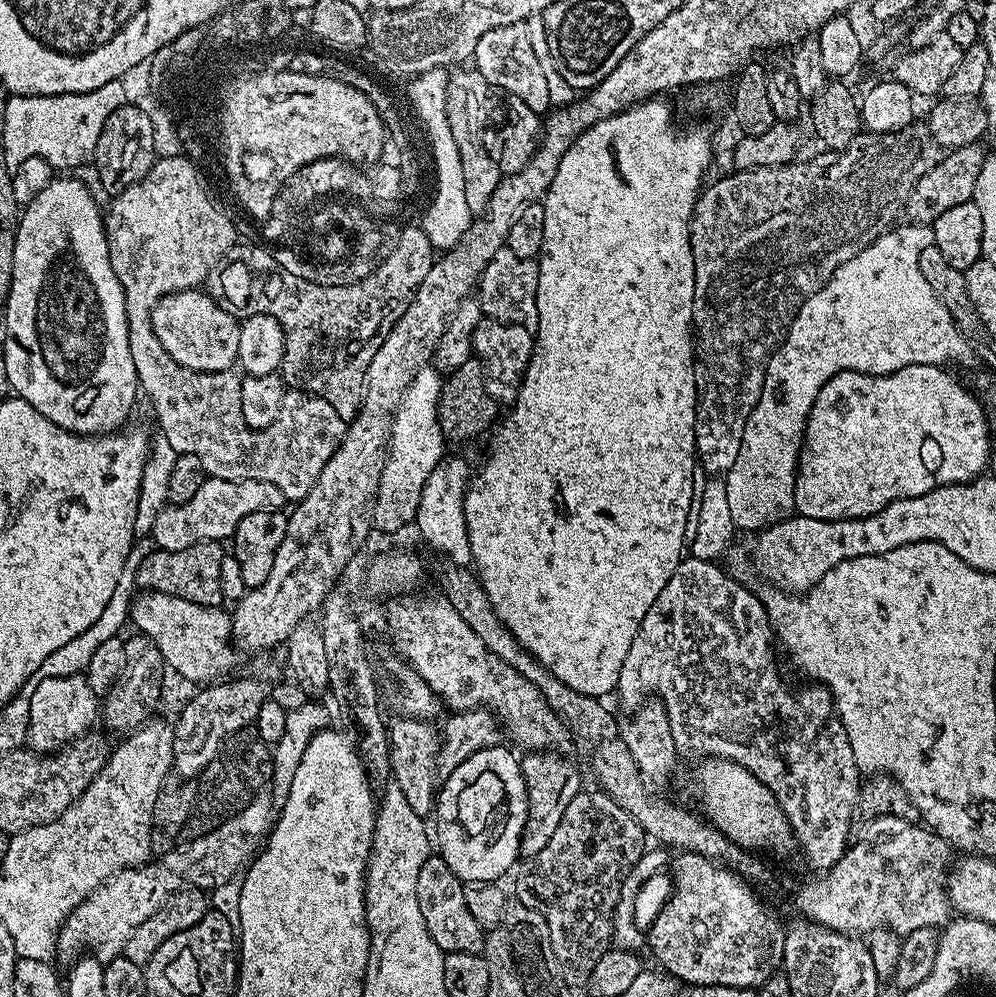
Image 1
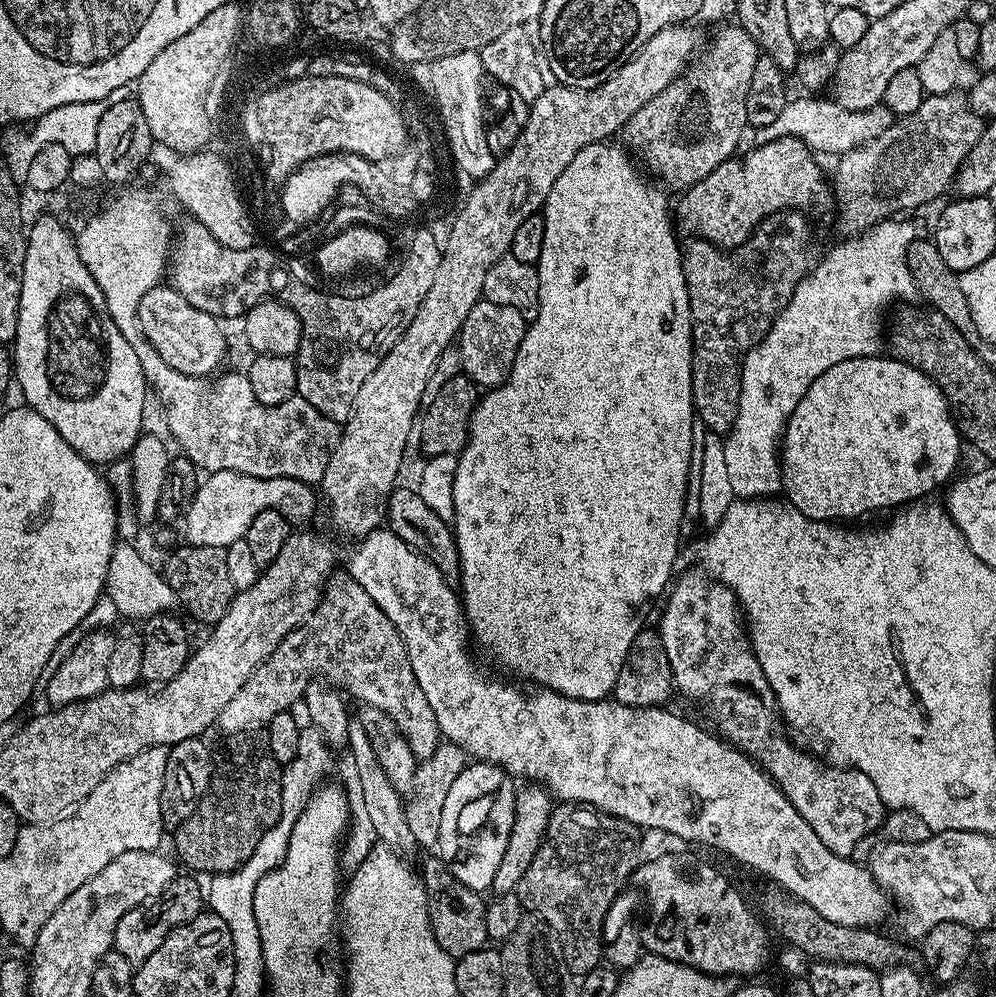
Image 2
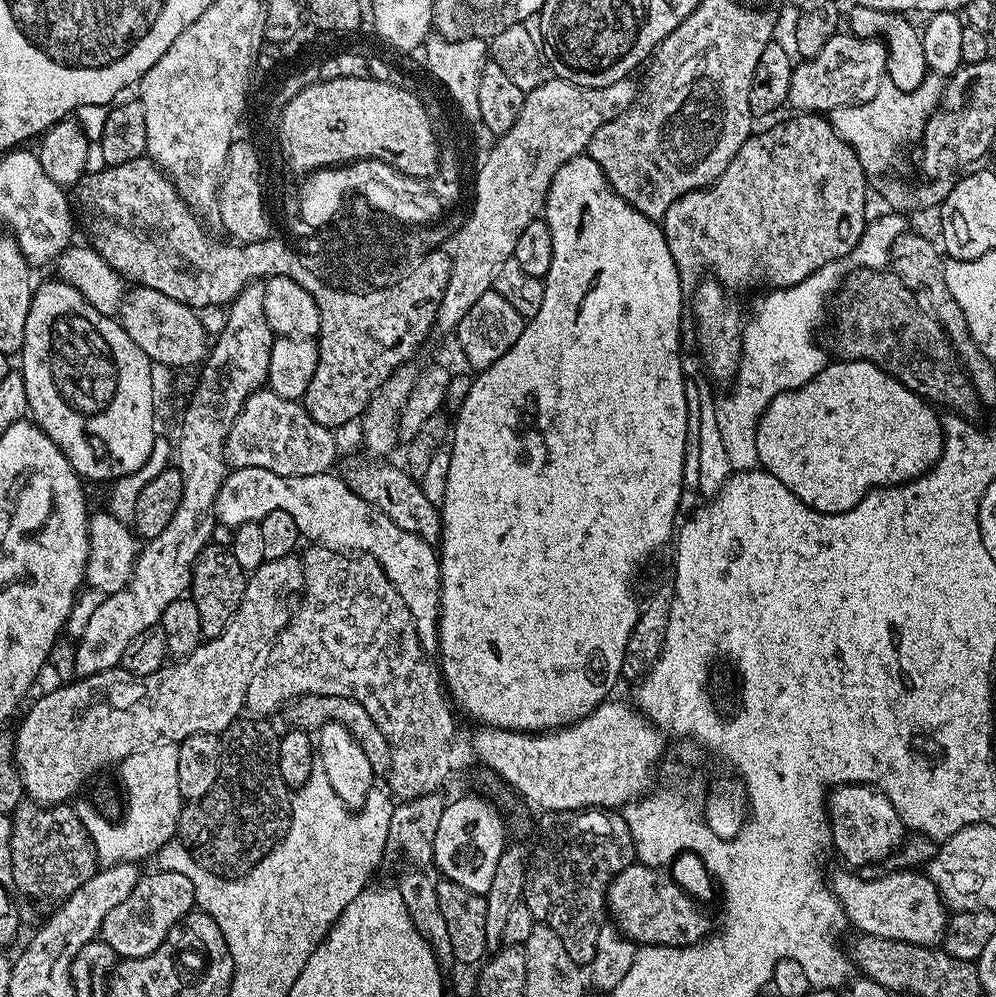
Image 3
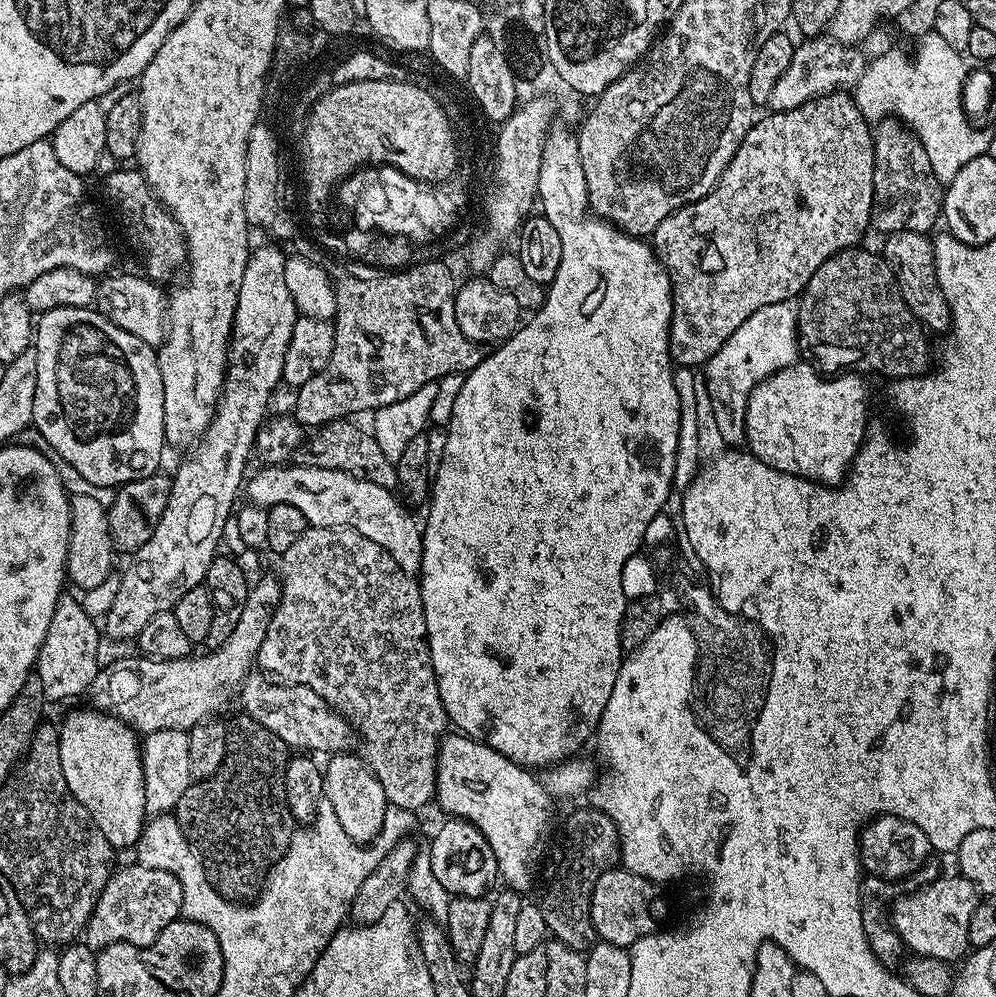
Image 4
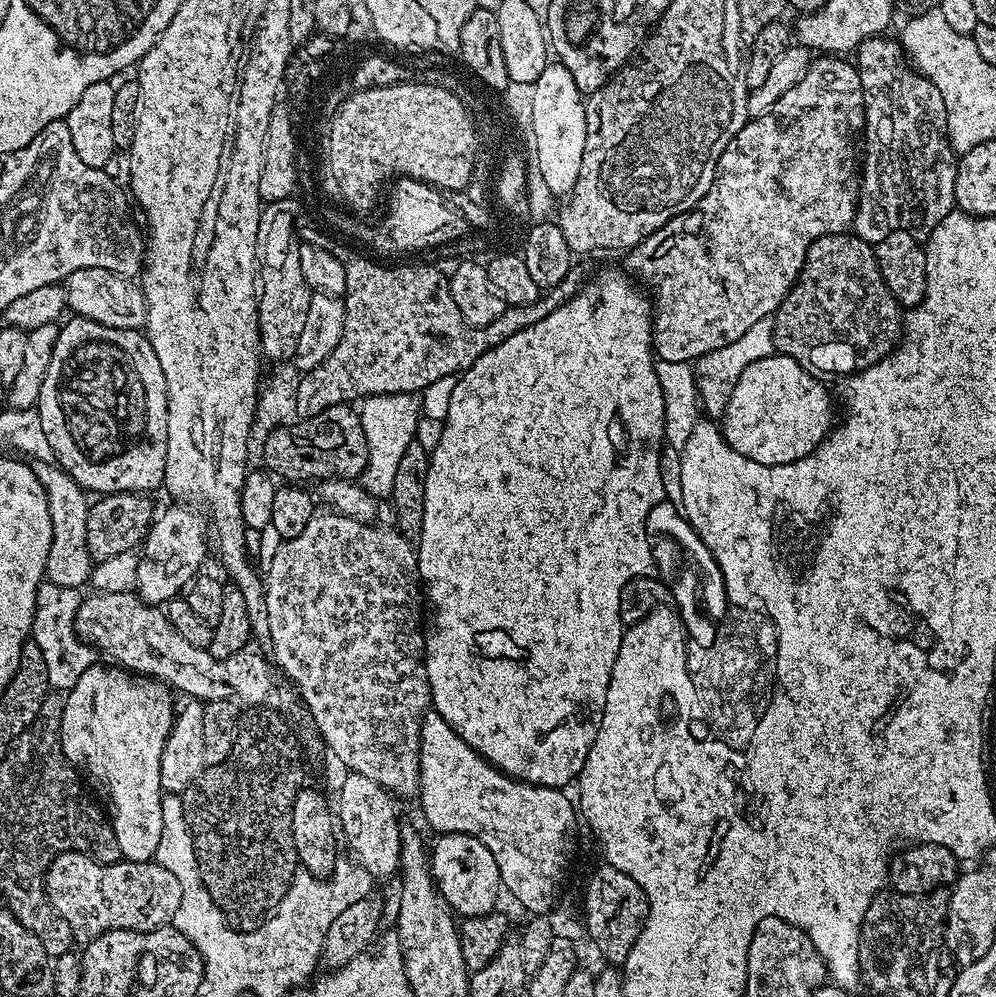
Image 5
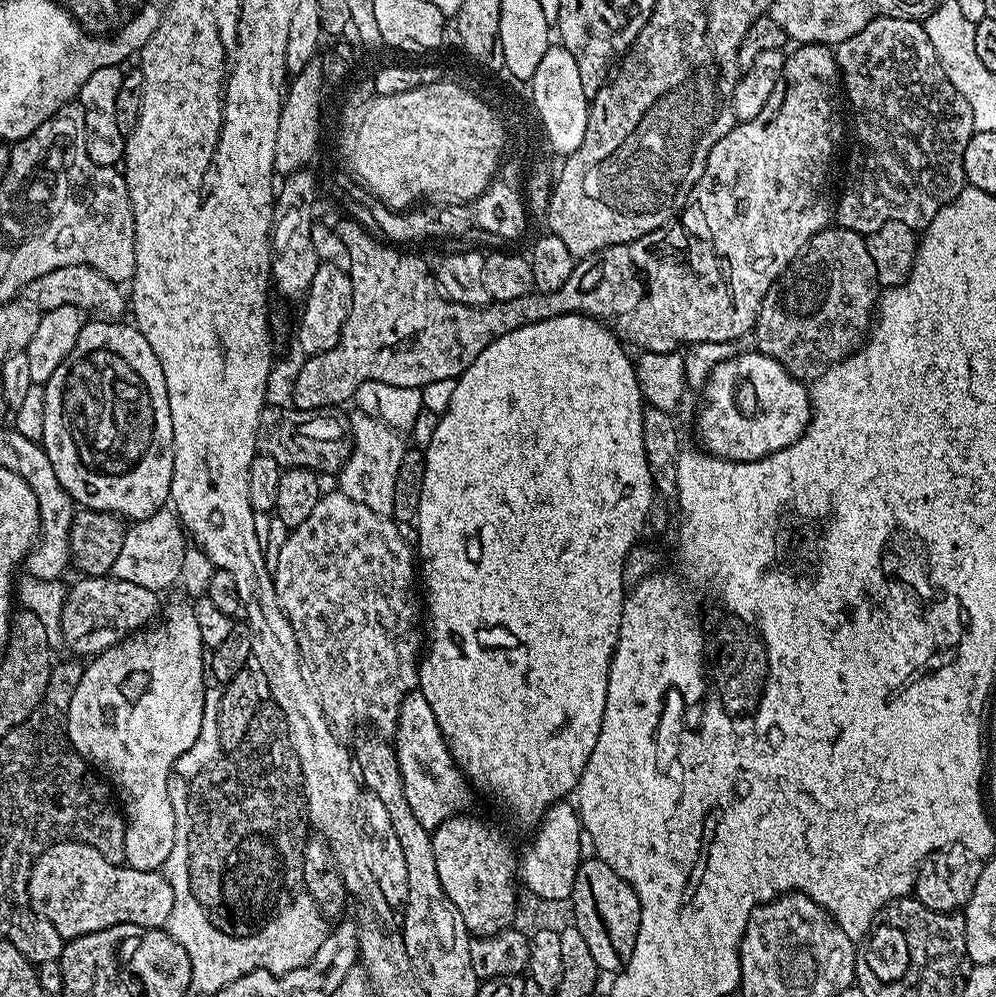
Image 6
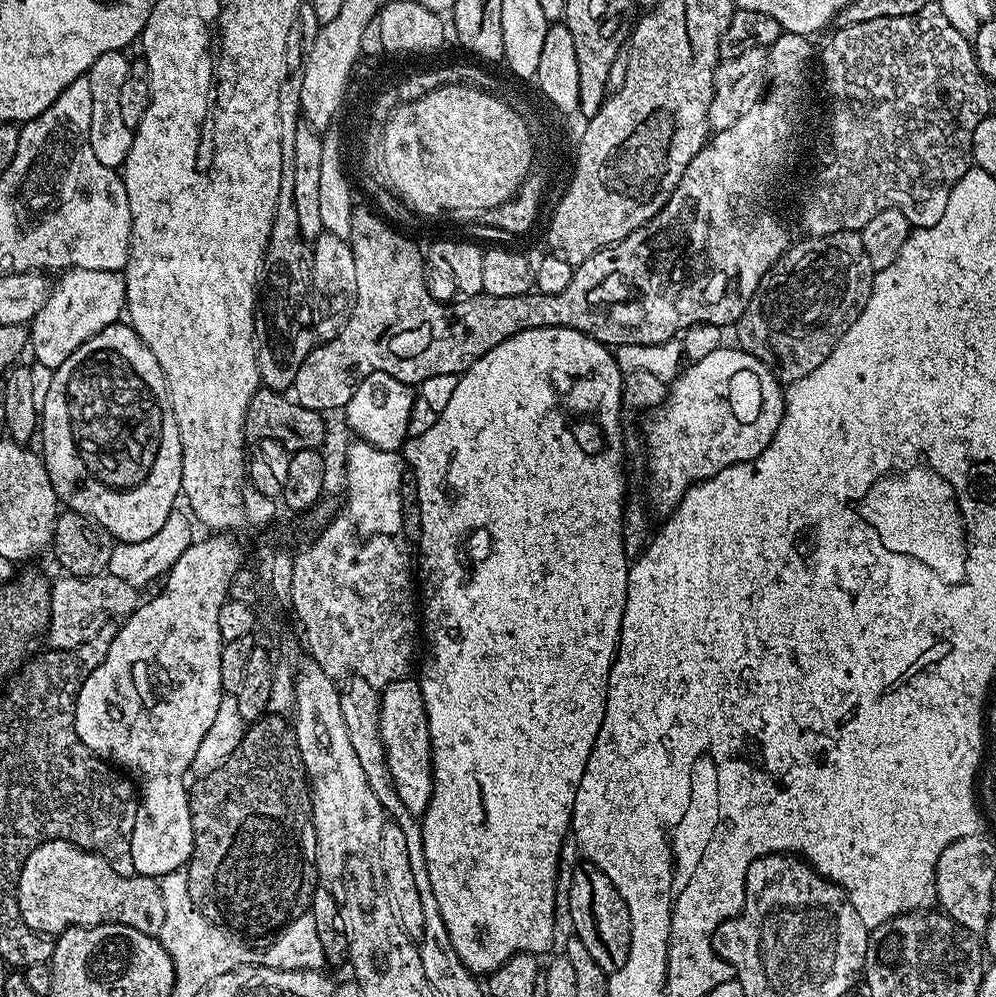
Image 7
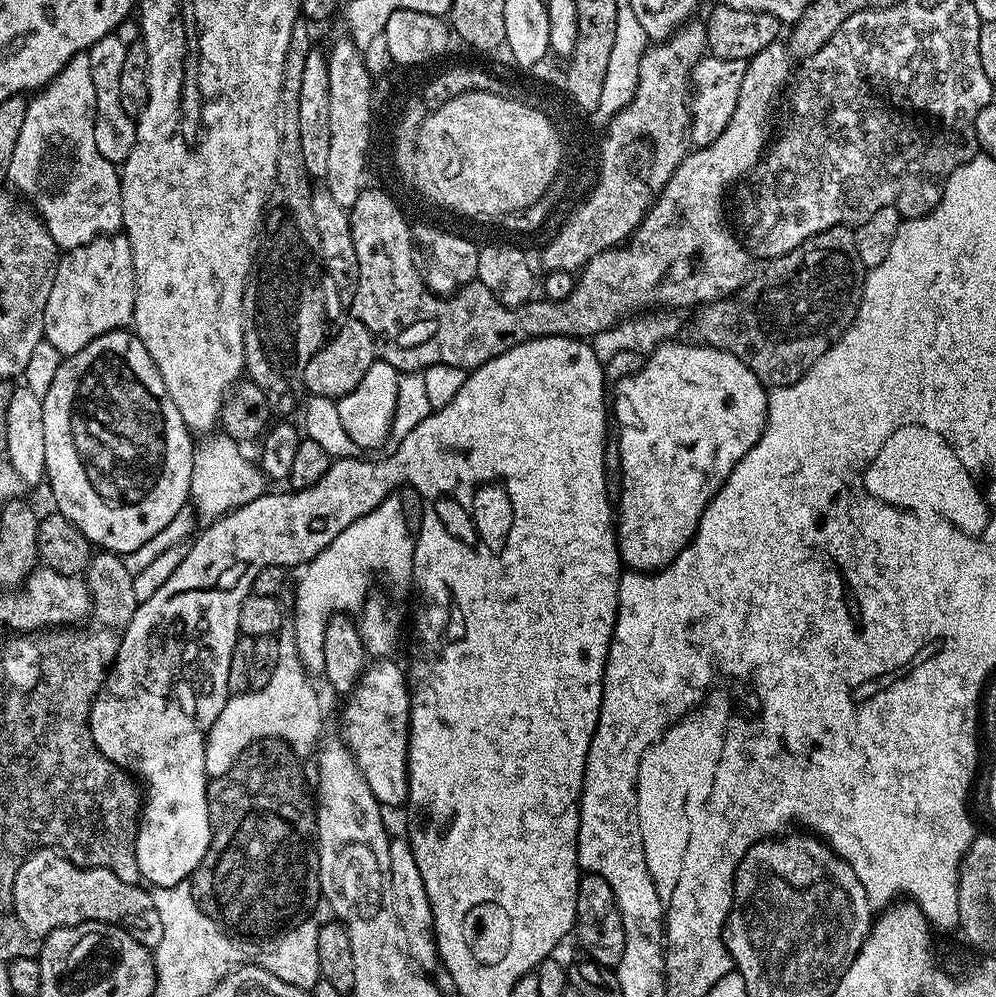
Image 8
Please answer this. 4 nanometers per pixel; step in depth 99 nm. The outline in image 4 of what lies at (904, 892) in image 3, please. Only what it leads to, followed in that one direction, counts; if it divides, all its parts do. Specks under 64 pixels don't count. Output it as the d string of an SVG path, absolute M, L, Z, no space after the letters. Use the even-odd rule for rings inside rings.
M944 874L940 879L915 890L917 892L912 892L909 896L898 897L892 904L892 912L890 908L892 929L900 935L903 947L907 951L909 948L909 953L916 956L928 956L945 962L959 961L970 948L970 914L974 914L978 903L976 885L959 874Z

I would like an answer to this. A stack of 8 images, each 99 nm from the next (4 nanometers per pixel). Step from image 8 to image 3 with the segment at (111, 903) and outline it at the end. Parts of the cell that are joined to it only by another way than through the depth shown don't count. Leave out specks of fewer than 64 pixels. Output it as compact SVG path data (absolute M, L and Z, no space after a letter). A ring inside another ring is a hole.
M152 870L149 876L148 873L141 875L134 890L130 890L130 898L118 902L118 906L106 914L100 927L100 936L114 949L117 957L129 960L142 958L158 950L166 934L170 934L176 923L195 908L194 886L186 874Z

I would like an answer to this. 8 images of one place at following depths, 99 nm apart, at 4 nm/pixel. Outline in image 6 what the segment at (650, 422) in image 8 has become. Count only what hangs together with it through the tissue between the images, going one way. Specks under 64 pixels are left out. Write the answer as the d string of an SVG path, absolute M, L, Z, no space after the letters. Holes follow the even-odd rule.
M755 350L743 352L744 351L741 351L739 354L731 356L729 360L722 361L722 363L708 375L702 389L704 401L700 404L700 417L696 420L696 428L700 431L701 442L704 443L701 444L703 451L714 456L719 456L721 460L761 460L763 456L769 456L783 448L789 448L791 444L798 442L800 436L804 435L804 432L808 429L809 422L812 420L812 398L809 385L805 383L805 381L795 380L774 358L764 356Z

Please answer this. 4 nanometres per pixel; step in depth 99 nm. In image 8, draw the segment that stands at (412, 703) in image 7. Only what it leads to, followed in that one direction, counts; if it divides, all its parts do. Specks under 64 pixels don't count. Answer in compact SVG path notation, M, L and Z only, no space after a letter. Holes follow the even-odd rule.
M380 658L375 662L369 663L365 667L360 679L356 681L355 686L352 687L351 692L347 693L344 704L344 733L342 739L345 745L352 752L354 762L358 766L358 770L362 774L362 778L366 778L366 786L370 786L370 794L374 794L374 798L385 809L396 808L407 805L408 803L408 727L410 726L410 694L408 693L408 678L403 667L400 668L395 664L395 659Z

